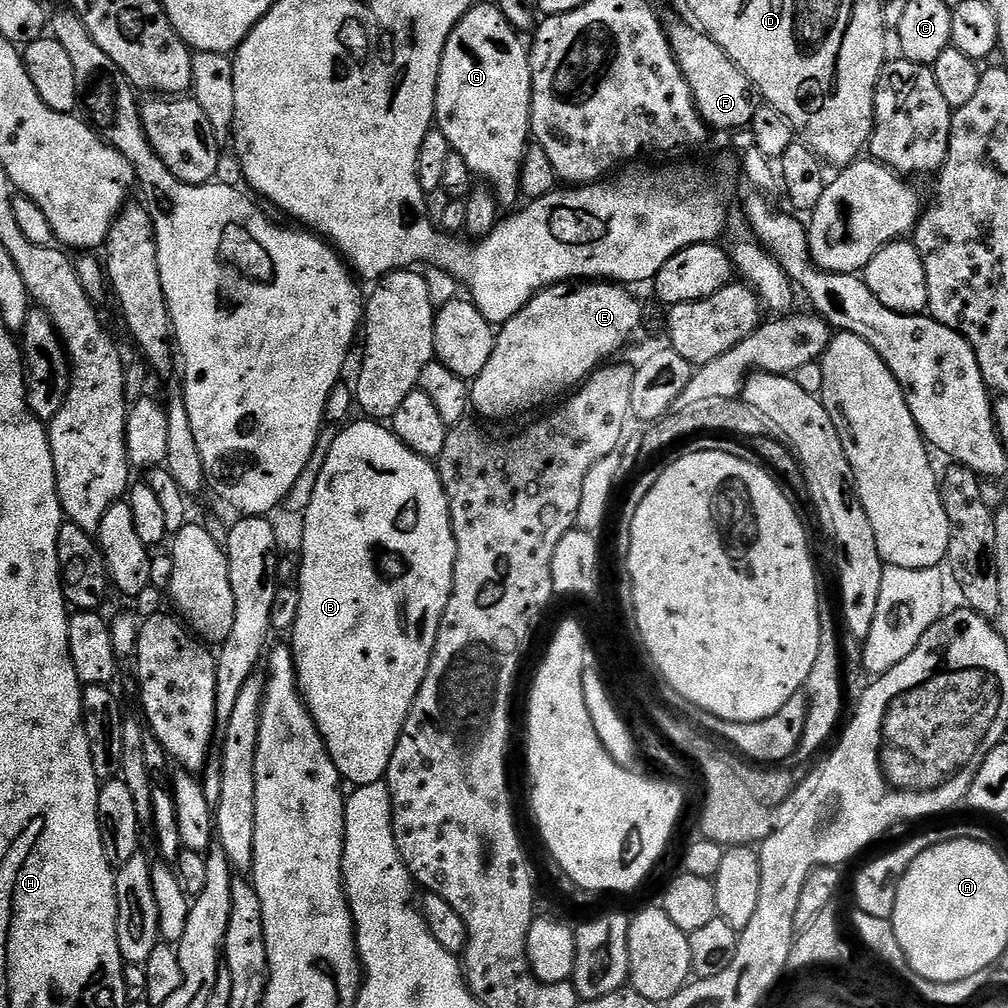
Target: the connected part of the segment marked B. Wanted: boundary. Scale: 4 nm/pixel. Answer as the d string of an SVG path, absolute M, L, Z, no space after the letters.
M360 418L357 424L352 424L349 428L344 428L332 440L332 445L328 448L328 453L322 456L320 460L320 473L314 482L314 490L310 498L310 506L302 513L304 520L304 541L300 544L300 601L296 604L296 621L292 624L292 641L290 647L292 650L292 661L296 664L296 687L300 689L300 695L304 697L304 703L308 705L308 713L311 714L313 722L316 723L316 729L320 731L320 736L324 740L325 746L328 747L330 758L334 762L336 769L340 771L341 777L345 781L349 780L349 785L359 786L362 784L379 784L387 777L388 767L390 766L390 758L396 749L398 738L404 729L406 718L410 714L412 704L416 700L418 690L422 686L422 682L426 678L426 670L428 663L432 657L432 651L436 645L436 635L440 629L440 619L448 605L448 599L452 596L452 579L454 578L454 562L456 561L456 539L452 533L452 519L448 510L448 499L444 493L444 487L440 481L440 473L437 465L433 463L429 457L420 456L414 450L410 450L410 446L406 446L395 434L391 427L385 426L383 423L377 422L372 418Z

